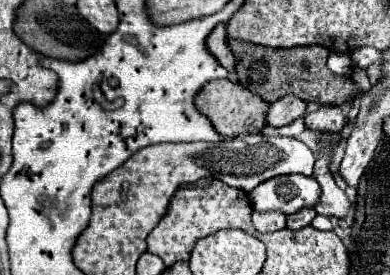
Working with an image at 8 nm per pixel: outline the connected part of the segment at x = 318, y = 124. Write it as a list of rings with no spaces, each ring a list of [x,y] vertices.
[[[324,105],[312,113],[306,113],[304,125],[310,131],[318,131],[318,133],[330,133],[332,131],[332,133],[336,133],[336,131],[342,131],[348,125],[348,121],[346,121],[342,107]]]

